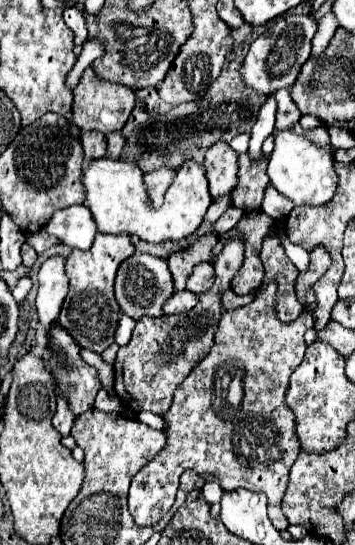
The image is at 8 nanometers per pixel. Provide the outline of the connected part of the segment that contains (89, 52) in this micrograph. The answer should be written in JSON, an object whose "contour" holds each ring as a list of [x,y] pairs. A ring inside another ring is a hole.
{"contour":[[[90,38],[84,46],[82,46],[82,54],[78,56],[78,62],[72,70],[72,74],[68,74],[68,86],[76,86],[76,82],[80,80],[80,74],[84,72],[84,68],[88,68],[96,58],[102,58],[106,54],[104,44],[98,38]]]}

